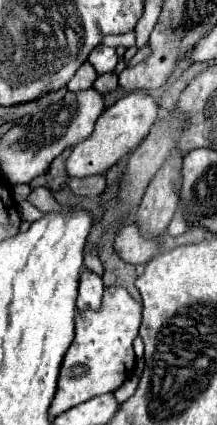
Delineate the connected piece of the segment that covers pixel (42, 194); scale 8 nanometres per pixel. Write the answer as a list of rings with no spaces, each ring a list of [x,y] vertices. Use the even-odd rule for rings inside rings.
[[[46,187],[32,189],[32,195],[28,197],[28,201],[30,201],[34,207],[38,207],[40,211],[60,211],[60,209],[62,209]]]

